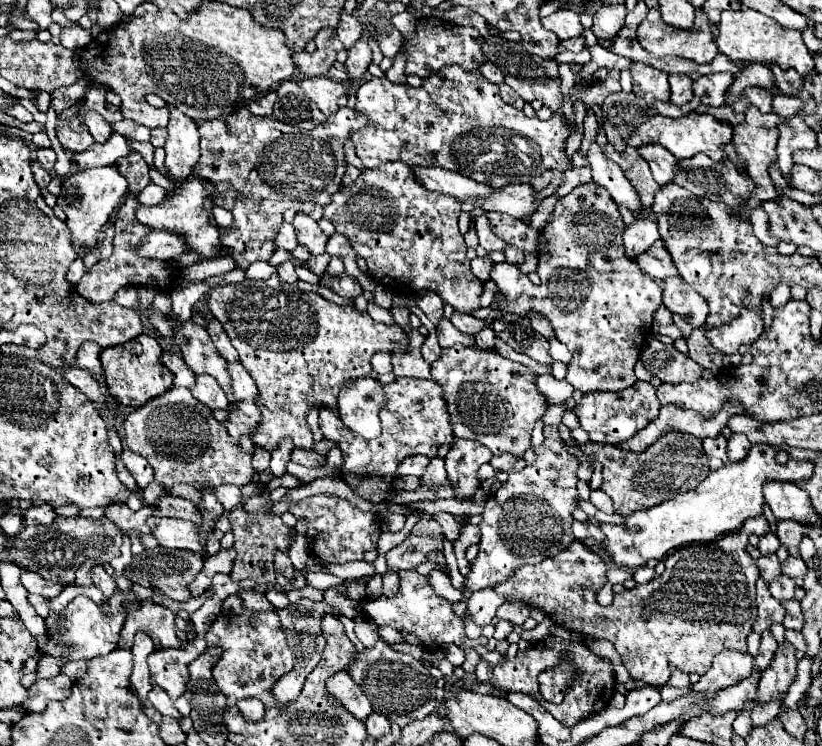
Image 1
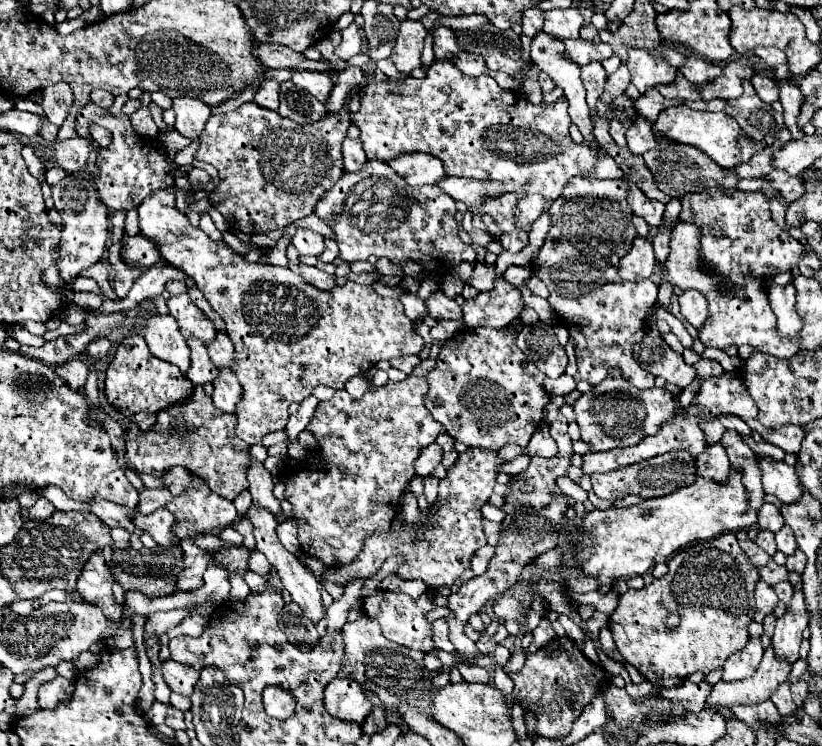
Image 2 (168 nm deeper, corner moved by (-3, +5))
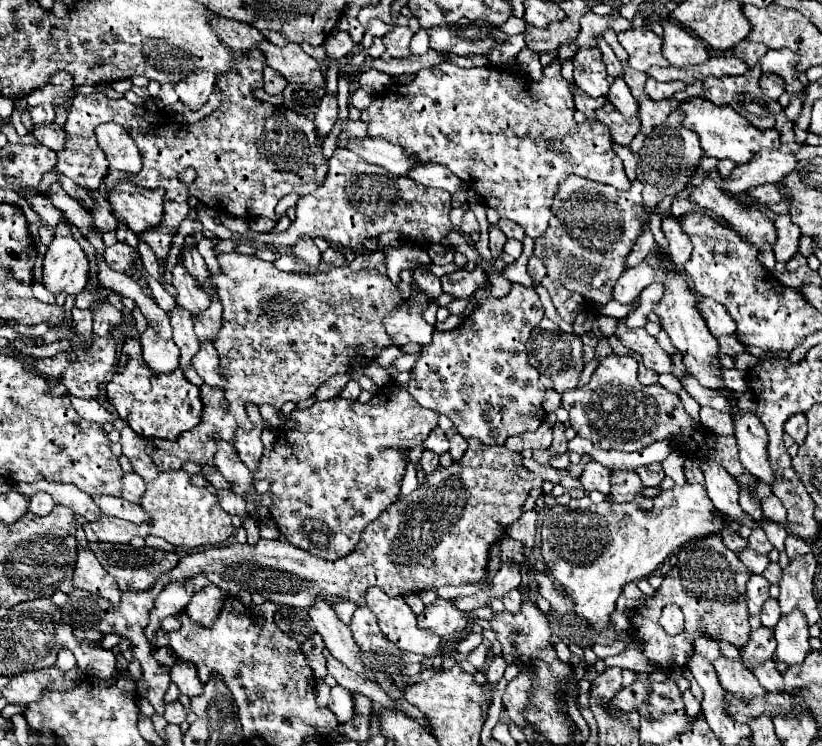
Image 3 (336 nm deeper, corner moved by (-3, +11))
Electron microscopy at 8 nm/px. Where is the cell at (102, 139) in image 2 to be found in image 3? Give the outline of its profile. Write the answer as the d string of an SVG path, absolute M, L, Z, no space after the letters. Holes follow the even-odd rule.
M113 122L99 124L95 128L95 138L109 160L109 168L127 174L135 174L141 170L141 154L129 132L125 132L125 128Z

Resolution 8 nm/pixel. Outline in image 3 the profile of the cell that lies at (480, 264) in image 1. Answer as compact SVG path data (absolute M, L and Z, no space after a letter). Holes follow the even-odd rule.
M475 266L473 270L461 268L457 272L441 276L441 284L443 284L445 294L451 294L455 298L467 298L479 288L489 286L489 276L483 266Z

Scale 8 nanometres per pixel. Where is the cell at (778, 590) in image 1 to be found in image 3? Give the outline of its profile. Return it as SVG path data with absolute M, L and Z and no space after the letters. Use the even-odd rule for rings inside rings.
M747 548L745 552L741 552L739 558L741 558L741 562L743 562L751 572L755 572L755 574L763 574L763 570L771 564L771 560L769 560L767 556L763 556L763 554L759 554L759 552L753 552L751 548Z

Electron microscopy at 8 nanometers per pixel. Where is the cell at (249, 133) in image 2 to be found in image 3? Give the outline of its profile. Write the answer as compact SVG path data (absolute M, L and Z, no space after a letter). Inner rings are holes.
M259 48L241 52L233 68L216 79L215 85L222 91L219 108L205 120L189 126L163 122L161 114L153 114L147 108L137 108L125 98L111 100L101 92L89 96L77 94L71 100L71 112L63 126L69 140L64 150L57 153L56 168L79 186L91 190L97 190L101 180L107 190L111 190L117 182L131 182L143 188L165 188L165 224L153 232L141 234L157 258L165 258L169 254L171 236L189 213L190 196L199 198L213 210L227 212L237 218L247 220L265 216L277 223L277 202L291 192L309 194L317 190L327 176L329 164L323 156L323 144L315 132L313 120L293 114L283 106L261 102L251 94L253 88L263 88L263 68L265 56ZM103 122L117 122L133 136L143 158L143 168L137 174L107 172L109 166L105 154L97 146L95 134L79 132L93 130ZM75 135L77 140L73 140ZM189 166L197 172L197 178L191 184L179 180L179 174Z

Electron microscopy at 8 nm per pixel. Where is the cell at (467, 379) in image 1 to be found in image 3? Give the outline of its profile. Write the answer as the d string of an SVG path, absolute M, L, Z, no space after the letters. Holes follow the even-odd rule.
M513 284L505 298L487 298L479 302L479 310L465 316L461 326L453 332L433 332L433 342L421 350L413 372L415 378L409 380L407 388L411 396L423 406L439 414L445 414L455 424L463 438L477 438L483 444L505 444L509 436L519 436L533 432L545 420L543 396L545 386L539 382L539 372L529 366L525 354L525 342L531 332L544 318L544 308L533 287Z

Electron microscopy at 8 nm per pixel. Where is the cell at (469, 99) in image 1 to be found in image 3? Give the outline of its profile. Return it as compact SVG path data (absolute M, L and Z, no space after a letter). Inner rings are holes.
M441 62L439 66L433 66L433 68L425 68L425 70L419 70L415 80L409 82L409 84L397 84L389 94L385 96L377 96L371 106L367 106L365 110L361 110L361 118L363 122L367 124L367 134L369 138L381 138L381 140L387 140L391 144L399 144L403 146L407 152L413 152L413 156L421 156L421 162L423 164L441 164L445 168L449 168L455 176L459 176L473 192L477 192L481 198L485 198L485 206L491 206L499 212L501 218L507 218L507 220L513 220L515 224L519 224L527 236L531 238L539 238L545 228L547 228L547 222L549 222L549 216L551 216L551 204L553 204L553 196L557 194L561 182L571 176L571 174L577 174L577 176L583 176L583 178L589 178L593 182L601 182L601 184L611 184L619 190L629 190L631 182L629 178L625 176L625 170L623 170L623 164L619 160L619 156L615 156L613 148L611 148L611 134L609 134L609 128L605 128L601 122L583 122L583 124L577 124L573 120L573 112L575 112L575 104L573 104L573 92L571 92L571 82L565 82L563 76L561 76L561 66L559 62L551 64L545 68L543 72L543 80L541 82L533 82L525 76L519 76L519 74L513 74L509 70L503 70L503 68L495 68L495 66L483 66L483 68L459 68L457 64L453 62Z

